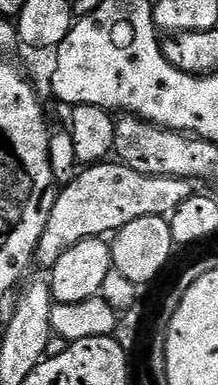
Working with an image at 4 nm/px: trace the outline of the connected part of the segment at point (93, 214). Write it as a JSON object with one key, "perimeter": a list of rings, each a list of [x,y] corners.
{"perimeter":[[[104,160],[80,169],[72,182],[66,183],[60,190],[63,191],[59,195],[58,193],[54,195],[55,203],[53,203],[53,198],[47,210],[45,232],[35,249],[34,261],[36,263],[54,264],[57,260],[61,260],[61,256],[69,248],[73,248],[79,242],[84,242],[86,238],[114,235],[139,217],[167,218],[177,208],[181,208],[185,200],[189,200],[197,193],[196,187],[184,178],[145,176],[141,172],[133,172],[133,168],[123,165],[118,160]]]}

